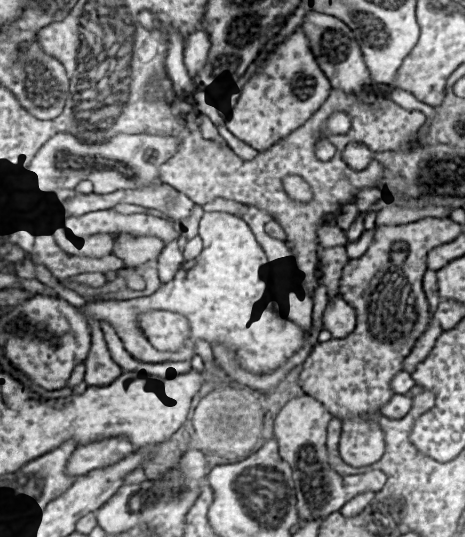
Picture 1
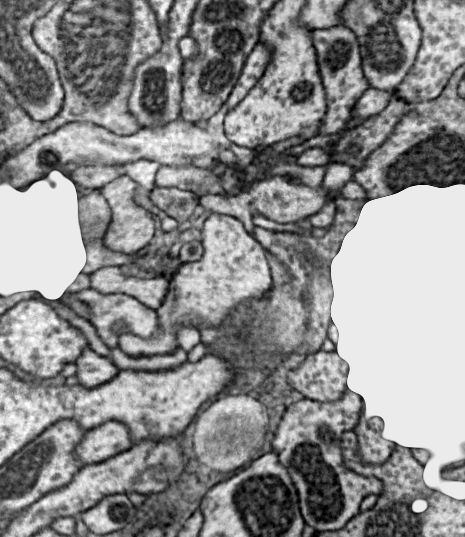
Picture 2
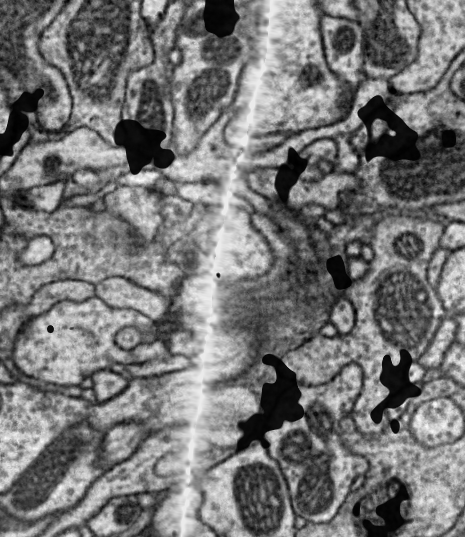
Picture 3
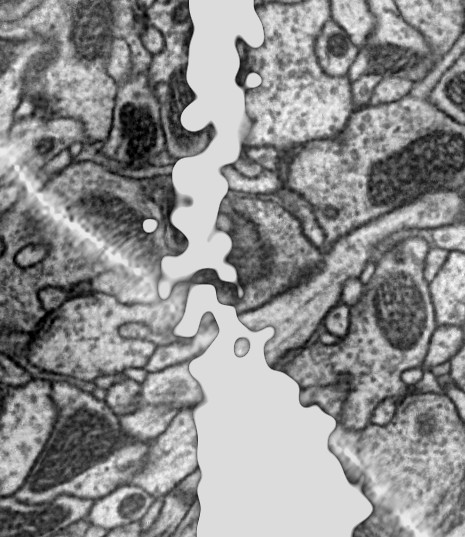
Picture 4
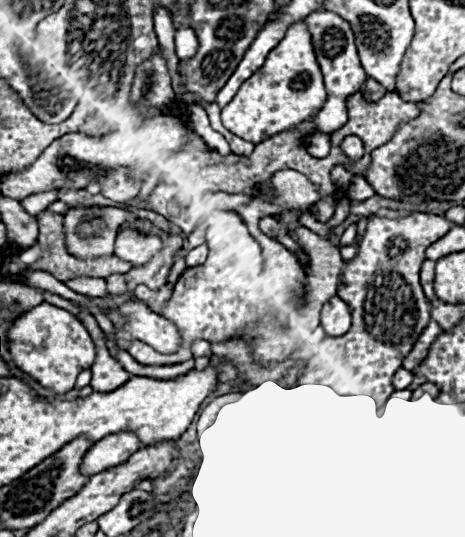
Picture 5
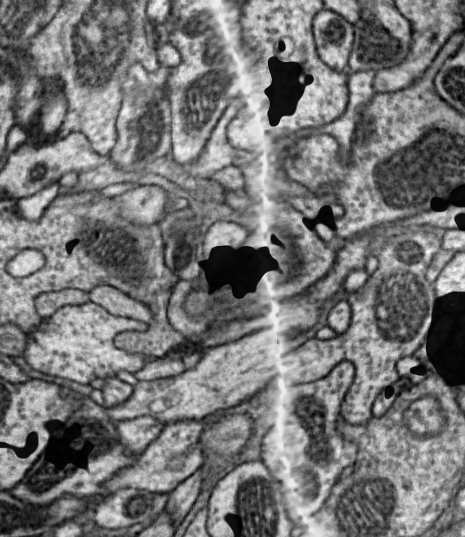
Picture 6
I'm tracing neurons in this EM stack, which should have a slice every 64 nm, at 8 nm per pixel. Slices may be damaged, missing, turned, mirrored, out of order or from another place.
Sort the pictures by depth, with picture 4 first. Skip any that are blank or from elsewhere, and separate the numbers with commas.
4, 6, 3, 2, 5, 1

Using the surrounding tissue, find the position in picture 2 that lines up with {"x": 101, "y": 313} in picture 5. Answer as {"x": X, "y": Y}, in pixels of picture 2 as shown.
{"x": 85, "y": 306}

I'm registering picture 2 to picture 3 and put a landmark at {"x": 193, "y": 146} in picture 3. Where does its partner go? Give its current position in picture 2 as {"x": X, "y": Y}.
{"x": 196, "y": 138}

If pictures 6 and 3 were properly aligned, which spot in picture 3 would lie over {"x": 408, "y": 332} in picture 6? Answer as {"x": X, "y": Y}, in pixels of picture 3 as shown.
{"x": 414, "y": 338}

